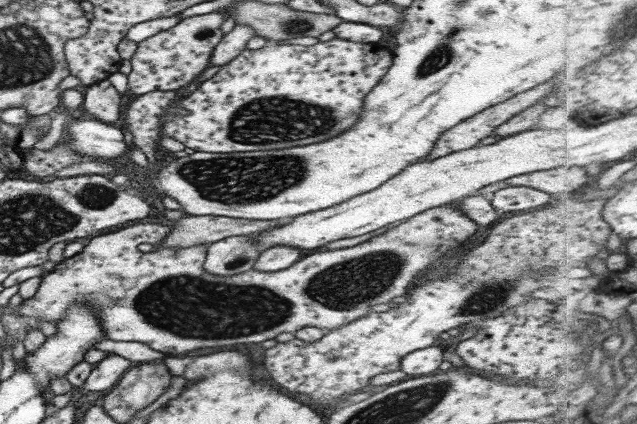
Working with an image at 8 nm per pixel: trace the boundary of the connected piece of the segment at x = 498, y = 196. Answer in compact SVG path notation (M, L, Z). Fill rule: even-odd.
M513 186L492 193L489 204L498 212L531 211L548 205L555 199L552 195L530 187Z

